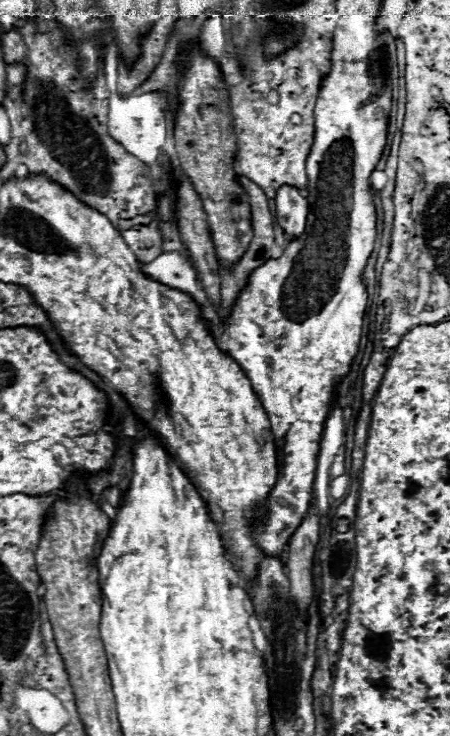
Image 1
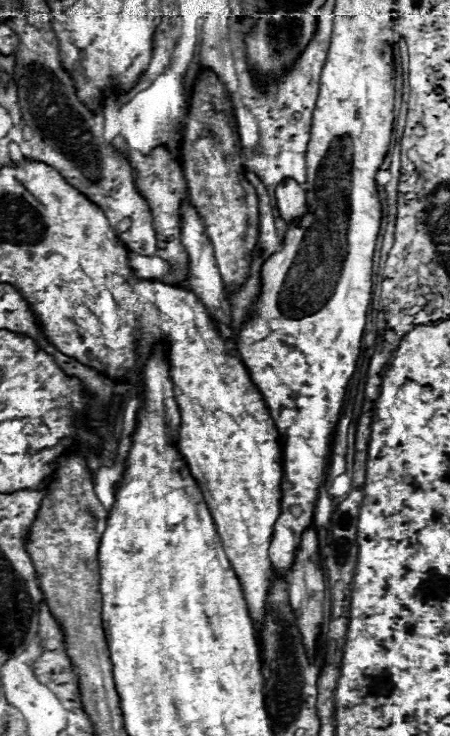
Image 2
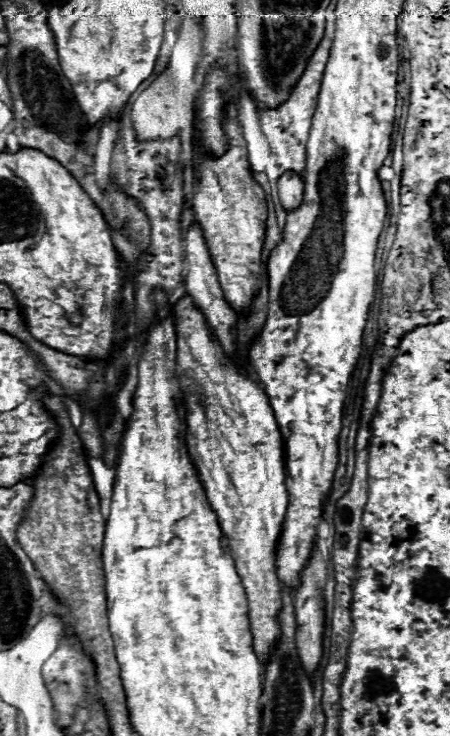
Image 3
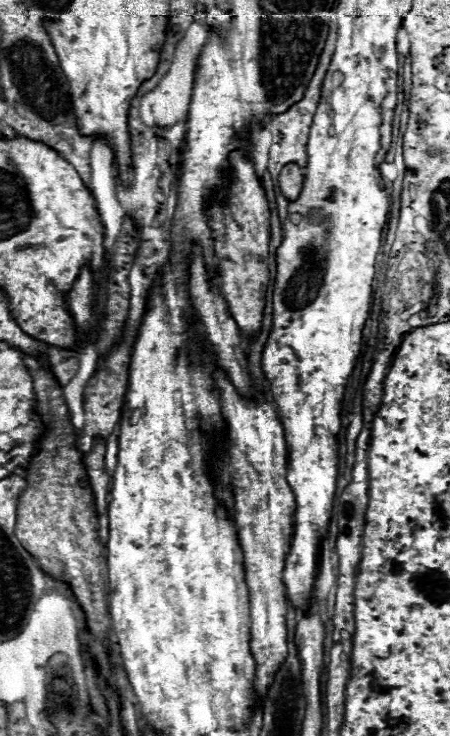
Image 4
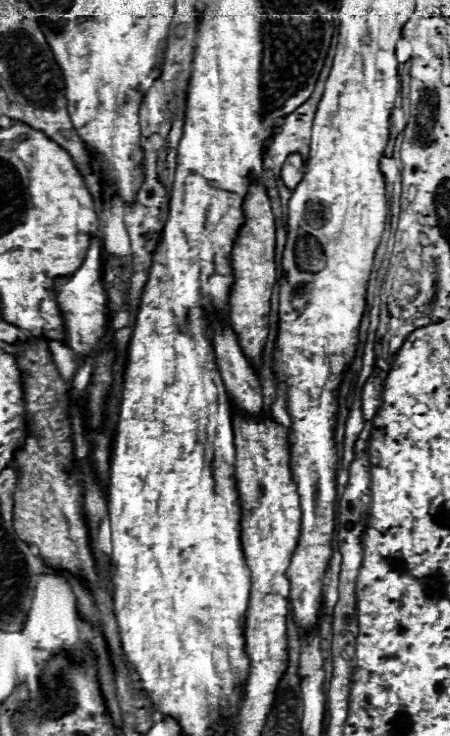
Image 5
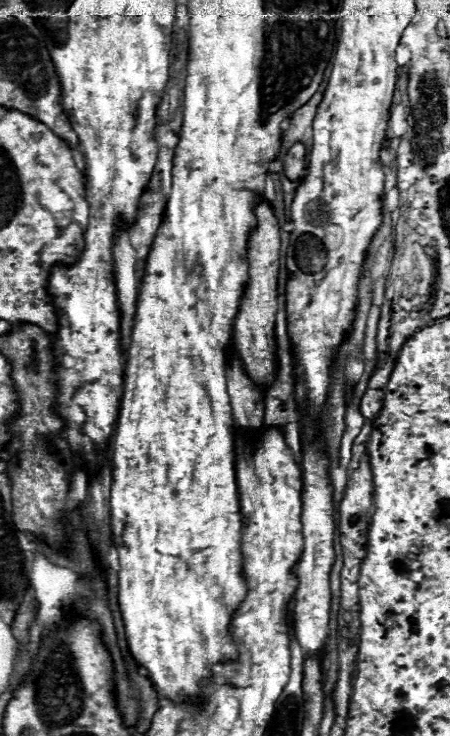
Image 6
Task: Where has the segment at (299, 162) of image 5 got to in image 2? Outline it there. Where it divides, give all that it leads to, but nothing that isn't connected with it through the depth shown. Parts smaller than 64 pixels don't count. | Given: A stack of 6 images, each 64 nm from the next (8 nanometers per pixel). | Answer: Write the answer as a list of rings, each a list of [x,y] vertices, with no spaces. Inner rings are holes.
[[[286,178],[276,188],[276,206],[280,210],[280,216],[290,222],[294,218],[302,218],[306,214],[306,194],[304,188],[292,180]]]

